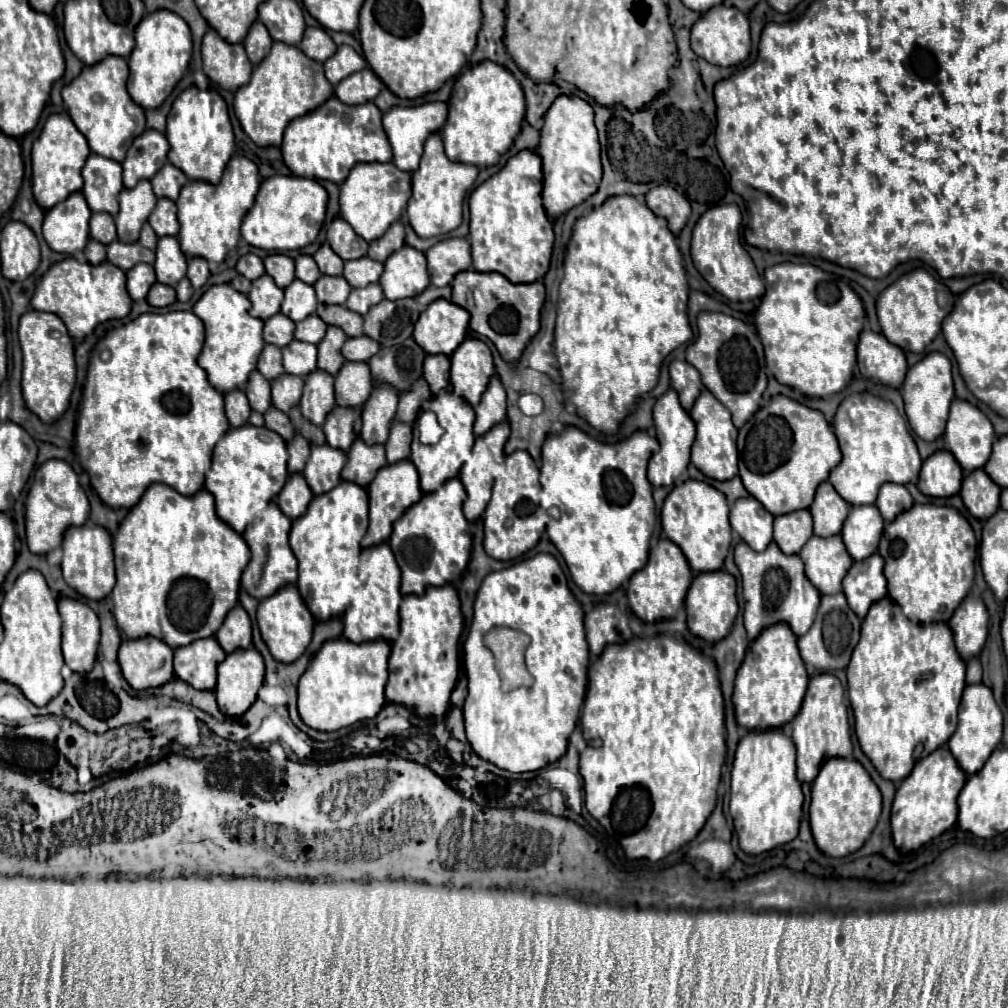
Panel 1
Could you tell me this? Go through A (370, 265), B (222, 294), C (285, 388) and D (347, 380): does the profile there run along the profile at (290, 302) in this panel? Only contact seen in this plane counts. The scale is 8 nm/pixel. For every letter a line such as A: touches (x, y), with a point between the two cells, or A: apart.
A: apart
B: apart
C: apart
D: apart

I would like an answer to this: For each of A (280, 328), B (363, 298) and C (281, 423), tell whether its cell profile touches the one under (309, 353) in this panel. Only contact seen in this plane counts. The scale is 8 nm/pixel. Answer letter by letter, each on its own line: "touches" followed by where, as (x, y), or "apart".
A: touches (288, 343)
B: apart
C: apart

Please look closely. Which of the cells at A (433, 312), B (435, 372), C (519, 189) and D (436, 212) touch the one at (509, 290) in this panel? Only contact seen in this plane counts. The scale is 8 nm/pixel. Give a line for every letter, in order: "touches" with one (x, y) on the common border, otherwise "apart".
A: touches (465, 309)
B: apart
C: touches (506, 277)
D: apart

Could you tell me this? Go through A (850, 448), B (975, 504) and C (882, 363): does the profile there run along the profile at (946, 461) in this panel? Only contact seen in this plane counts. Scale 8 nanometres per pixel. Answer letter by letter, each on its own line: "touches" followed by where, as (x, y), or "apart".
A: touches (919, 470)
B: touches (961, 483)
C: apart

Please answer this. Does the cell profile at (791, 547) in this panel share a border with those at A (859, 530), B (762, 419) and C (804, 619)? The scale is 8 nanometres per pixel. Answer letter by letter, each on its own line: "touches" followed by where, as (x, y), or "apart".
A: apart
B: touches (791, 511)
C: touches (783, 551)

